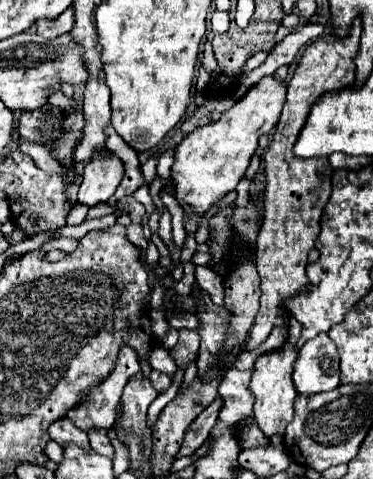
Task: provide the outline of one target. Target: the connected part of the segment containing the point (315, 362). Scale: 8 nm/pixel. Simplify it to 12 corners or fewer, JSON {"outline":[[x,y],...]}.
{"outline":[[327,334],[299,350],[293,384],[305,396],[341,384],[337,348]]}

